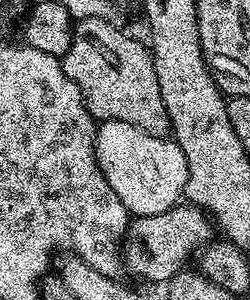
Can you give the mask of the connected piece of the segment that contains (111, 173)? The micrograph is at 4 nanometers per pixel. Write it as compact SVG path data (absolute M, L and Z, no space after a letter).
M107 119L96 128L95 150L103 177L107 177L107 183L115 189L115 197L123 201L130 216L170 211L182 198L187 181L187 159L172 138L148 135L135 125L127 125L127 121Z

